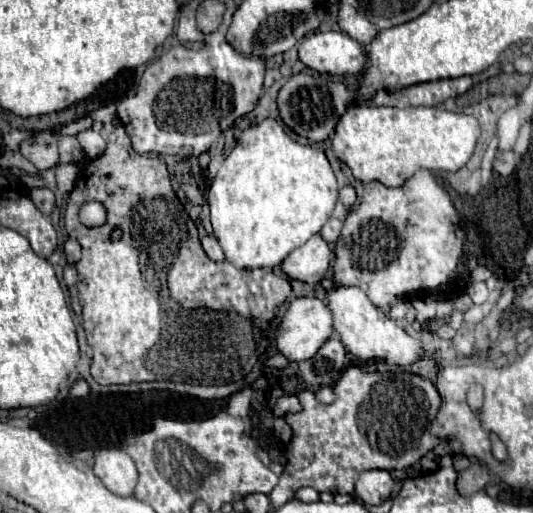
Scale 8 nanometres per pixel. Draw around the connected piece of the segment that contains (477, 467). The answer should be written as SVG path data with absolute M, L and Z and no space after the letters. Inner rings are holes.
M477 462L465 468L463 472L459 472L459 478L457 478L457 490L463 496L471 496L483 490L487 484L489 484L489 472L483 464L477 464Z

